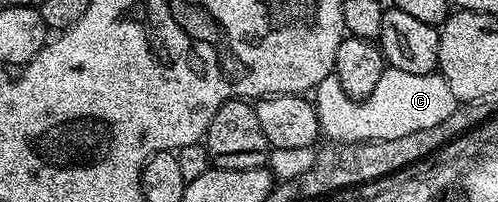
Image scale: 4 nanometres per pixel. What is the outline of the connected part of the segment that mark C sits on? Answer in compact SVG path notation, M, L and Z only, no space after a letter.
M386 68L379 75L379 83L375 83L375 91L363 98L349 97L343 90L339 79L330 75L317 84L315 104L322 134L333 143L356 143L359 141L378 141L379 139L399 139L399 135L407 135L411 131L423 131L423 127L435 127L435 123L443 123L451 111L455 111L459 102L451 95L451 87L447 87L447 79L440 72L427 75L410 75L408 71Z

